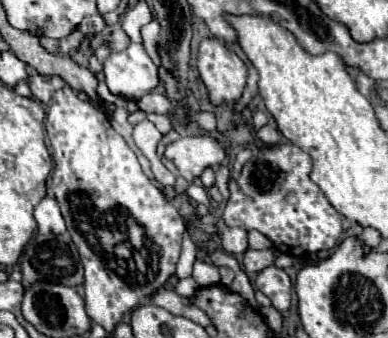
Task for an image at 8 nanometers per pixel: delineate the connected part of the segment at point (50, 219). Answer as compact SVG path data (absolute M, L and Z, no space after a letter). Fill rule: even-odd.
M53 197L41 199L41 203L35 207L35 221L39 225L39 233L63 233L65 231L65 221Z

